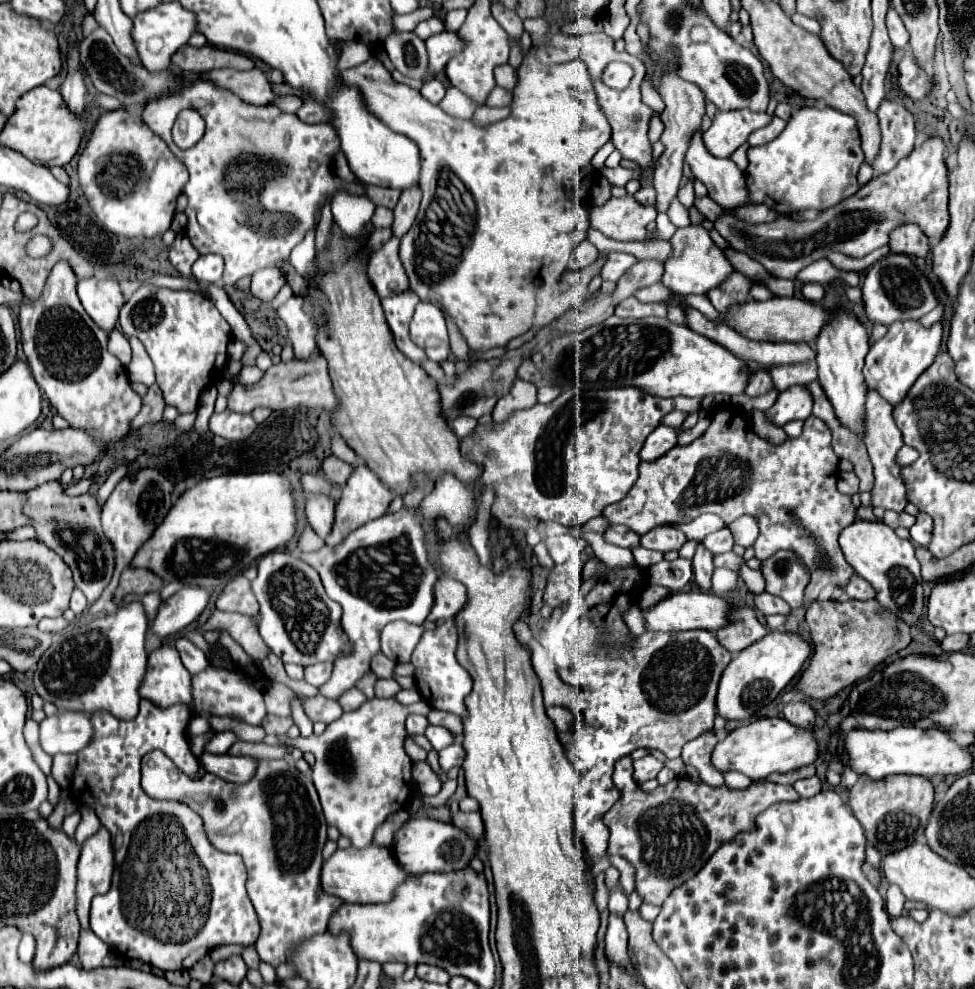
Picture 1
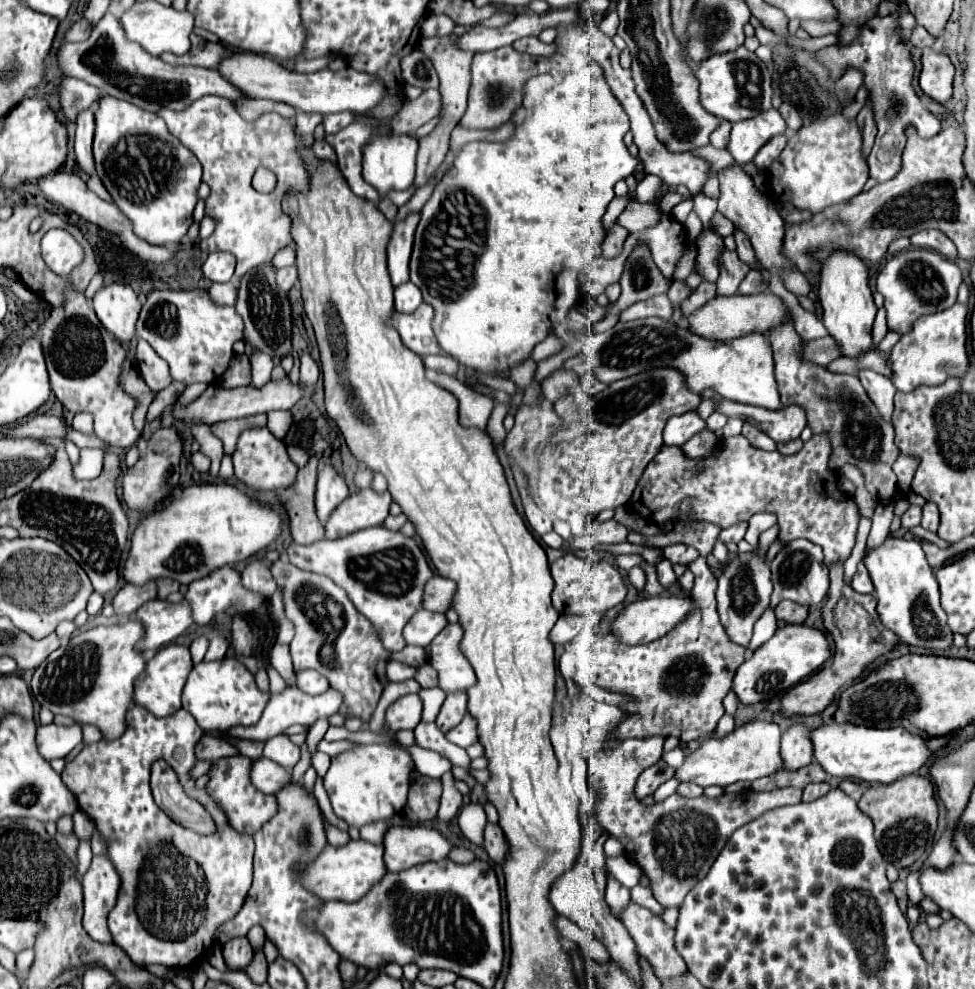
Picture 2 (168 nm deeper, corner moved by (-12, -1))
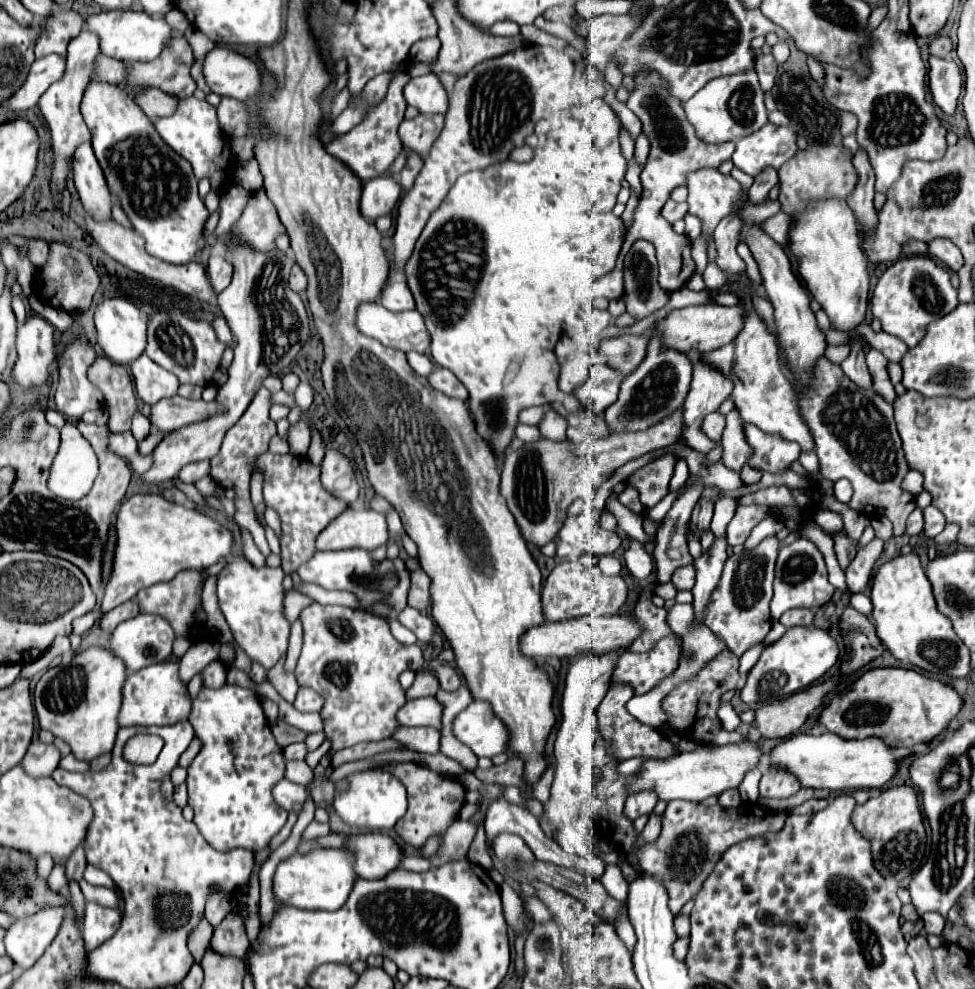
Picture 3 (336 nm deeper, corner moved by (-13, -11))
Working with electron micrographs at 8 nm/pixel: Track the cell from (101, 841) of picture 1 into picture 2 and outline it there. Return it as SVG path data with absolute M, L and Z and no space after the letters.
M94 857L88 873L82 879L84 891L84 929L100 943L112 943L106 917L116 905L120 877L106 857Z

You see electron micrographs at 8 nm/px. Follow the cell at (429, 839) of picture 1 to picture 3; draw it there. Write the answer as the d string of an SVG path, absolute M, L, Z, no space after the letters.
M381 833L351 835L347 851L355 855L355 873L363 879L383 879L387 873L401 867L407 853Z

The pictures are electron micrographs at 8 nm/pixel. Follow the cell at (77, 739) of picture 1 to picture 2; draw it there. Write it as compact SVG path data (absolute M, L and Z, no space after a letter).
M54 723L38 725L36 745L38 745L38 753L46 761L66 757L80 743L82 743L82 727L80 725L72 725L72 727L60 727Z

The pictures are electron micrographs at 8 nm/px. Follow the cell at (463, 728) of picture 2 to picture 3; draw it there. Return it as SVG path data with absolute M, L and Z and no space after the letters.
M473 701L453 721L455 737L467 745L477 757L493 757L507 751L507 729L495 717L489 703Z

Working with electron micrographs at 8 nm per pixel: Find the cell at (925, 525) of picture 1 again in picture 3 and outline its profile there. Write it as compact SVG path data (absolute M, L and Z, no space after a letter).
M929 505L929 507L923 511L923 515L925 515L923 535L927 535L927 537L933 539L935 535L939 535L939 533L945 529L945 517L943 517L943 513L941 513L937 507Z

